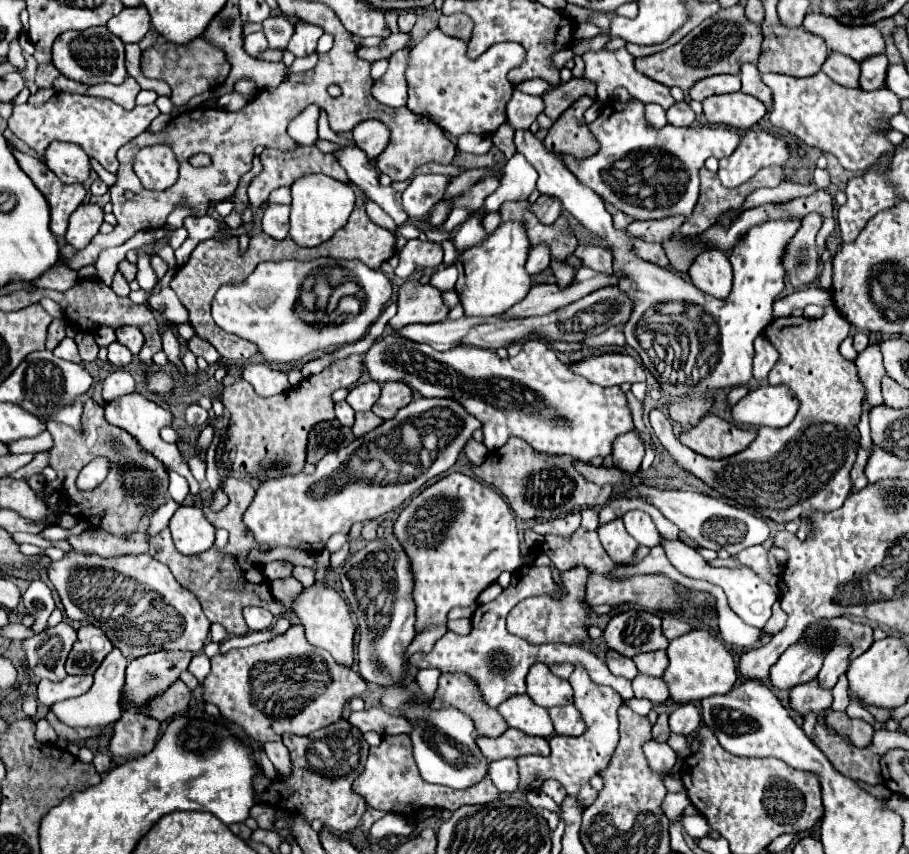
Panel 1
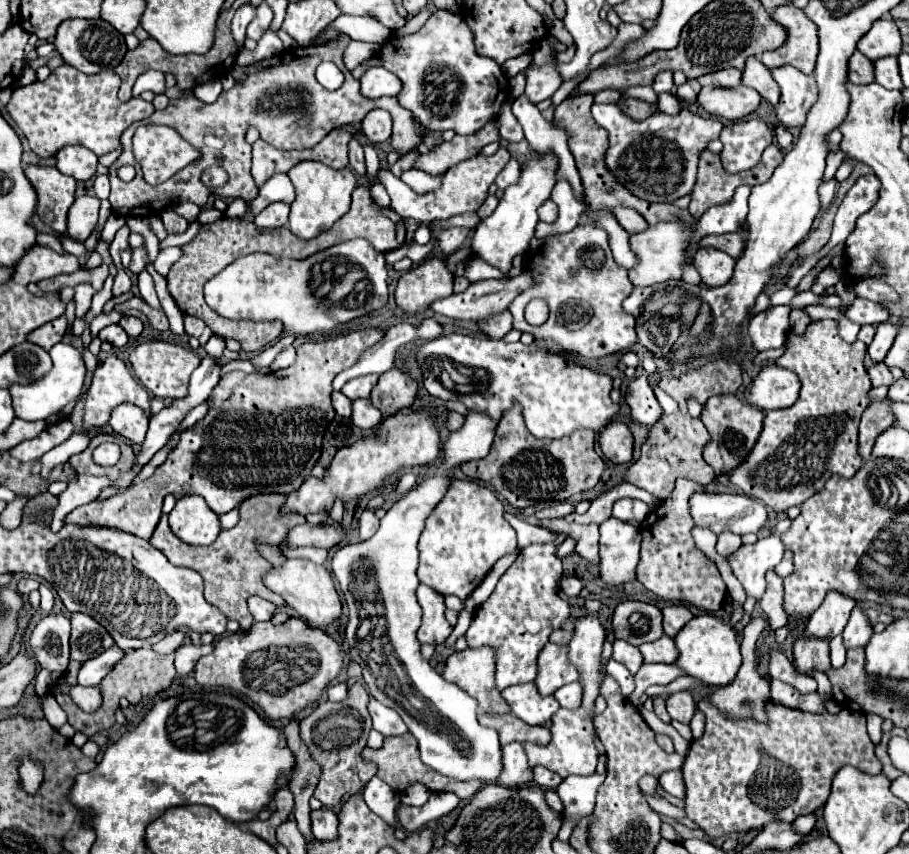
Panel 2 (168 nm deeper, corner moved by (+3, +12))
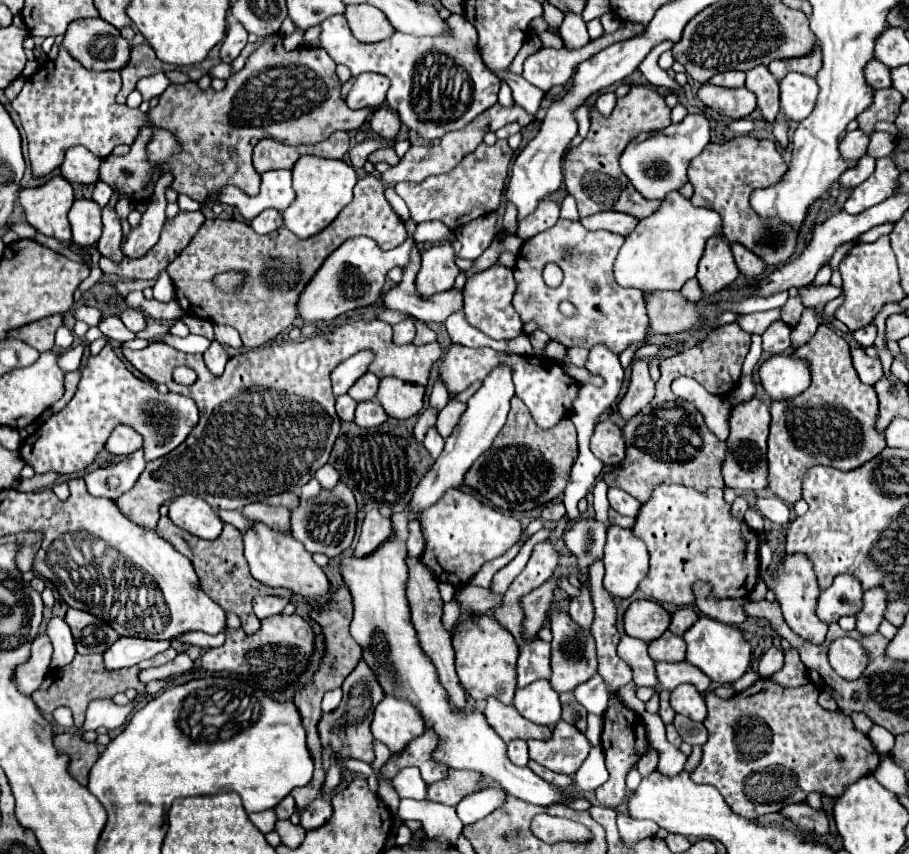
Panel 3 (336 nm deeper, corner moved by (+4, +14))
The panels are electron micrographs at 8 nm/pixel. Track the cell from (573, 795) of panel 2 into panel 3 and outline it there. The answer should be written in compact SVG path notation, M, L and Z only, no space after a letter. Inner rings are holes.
M593 746L587 760L583 762L583 766L575 772L573 784L577 788L591 790L591 788L605 784L607 778L609 778L609 774L607 774L607 768L605 768L605 762L603 762L603 748Z

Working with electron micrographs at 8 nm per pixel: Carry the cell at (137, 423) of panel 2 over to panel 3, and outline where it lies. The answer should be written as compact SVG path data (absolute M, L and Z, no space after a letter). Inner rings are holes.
M119 424L107 440L107 450L113 456L127 456L143 446L143 436L129 424Z

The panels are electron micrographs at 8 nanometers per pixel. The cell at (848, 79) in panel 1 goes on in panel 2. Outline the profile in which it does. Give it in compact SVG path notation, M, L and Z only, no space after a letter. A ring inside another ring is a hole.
M854 52L850 58L848 78L852 84L872 84L874 82L874 62L862 56L862 52Z

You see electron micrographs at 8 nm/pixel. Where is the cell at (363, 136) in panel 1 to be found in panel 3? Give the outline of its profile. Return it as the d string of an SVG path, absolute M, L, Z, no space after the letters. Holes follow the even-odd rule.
M381 106L381 108L377 108L377 110L373 112L369 126L371 126L371 130L373 130L375 134L379 134L381 138L393 140L393 138L397 136L399 128L401 128L401 120L399 120L397 114L393 114L393 112L387 110L385 106Z

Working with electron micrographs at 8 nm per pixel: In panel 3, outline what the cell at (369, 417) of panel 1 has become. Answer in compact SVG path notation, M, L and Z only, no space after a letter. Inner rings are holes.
M365 400L365 402L357 404L357 410L355 410L355 424L357 426L371 428L371 426L383 424L385 420L387 420L387 414L377 400Z

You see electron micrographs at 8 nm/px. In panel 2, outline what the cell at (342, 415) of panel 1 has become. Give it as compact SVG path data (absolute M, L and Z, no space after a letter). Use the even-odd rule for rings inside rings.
M332 392L332 406L334 406L336 414L340 414L342 418L350 418L350 414L352 414L352 400L346 398L342 392Z

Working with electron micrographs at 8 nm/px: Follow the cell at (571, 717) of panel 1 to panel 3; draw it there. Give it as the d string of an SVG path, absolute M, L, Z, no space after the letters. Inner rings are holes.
M593 676L591 680L579 684L575 690L573 690L573 696L575 700L589 712L589 714L603 714L605 712L605 706L607 706L607 696L609 690L605 686L605 682L599 678L599 676Z

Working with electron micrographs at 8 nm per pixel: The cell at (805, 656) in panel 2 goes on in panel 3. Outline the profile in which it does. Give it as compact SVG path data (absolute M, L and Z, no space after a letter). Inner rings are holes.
M785 556L783 566L777 570L775 576L771 576L769 572L765 574L765 582L775 592L777 600L781 604L783 618L789 624L789 628L797 636L801 636L803 640L813 642L813 644L821 644L825 640L825 636L827 636L827 624L823 624L815 614L819 588L817 588L817 580L815 580L811 562L805 556Z

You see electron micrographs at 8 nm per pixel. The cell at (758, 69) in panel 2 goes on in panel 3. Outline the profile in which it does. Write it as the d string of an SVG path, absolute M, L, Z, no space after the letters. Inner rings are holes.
M755 66L747 72L745 86L757 96L757 106L767 122L775 122L779 112L779 82L767 70L767 66Z

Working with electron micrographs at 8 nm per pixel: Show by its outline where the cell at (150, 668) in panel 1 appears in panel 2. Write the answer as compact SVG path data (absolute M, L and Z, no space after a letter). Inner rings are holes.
M174 632L174 634L168 634L164 640L160 640L158 644L154 644L152 648L158 652L158 654L166 654L166 652L174 652L184 640L184 634L180 632Z

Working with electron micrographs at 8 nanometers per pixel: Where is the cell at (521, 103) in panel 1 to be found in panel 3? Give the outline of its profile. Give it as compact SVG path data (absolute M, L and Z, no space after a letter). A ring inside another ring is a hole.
M623 22L616 32L613 34L604 34L601 38L597 38L597 40L591 40L591 42L589 42L587 46L583 46L581 50L565 50L565 48L553 50L553 48L541 48L539 52L531 54L531 56L525 60L525 64L523 64L523 78L525 78L527 82L531 82L533 86L537 86L539 90L547 92L551 86L567 84L567 80L573 76L573 72L575 72L575 68L577 68L579 62L591 58L593 54L597 54L597 52L603 50L605 46L610 46L615 42L633 38L636 35L641 34L643 30L644 26L640 23Z

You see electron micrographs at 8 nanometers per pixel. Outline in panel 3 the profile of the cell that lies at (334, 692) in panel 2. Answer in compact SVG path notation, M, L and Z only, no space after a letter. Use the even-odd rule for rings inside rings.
M335 688L335 690L327 692L327 694L323 696L323 712L335 710L335 708L339 706L339 702L341 702L341 688Z

